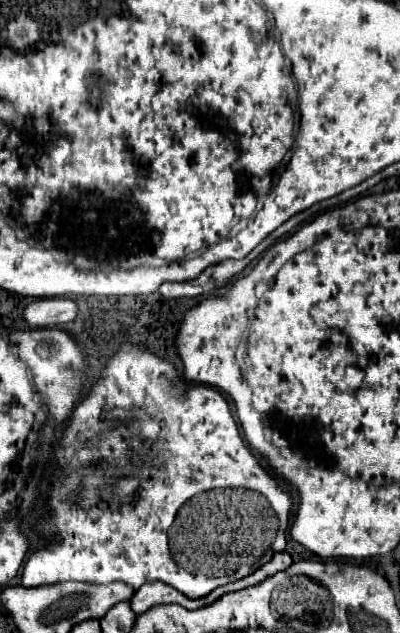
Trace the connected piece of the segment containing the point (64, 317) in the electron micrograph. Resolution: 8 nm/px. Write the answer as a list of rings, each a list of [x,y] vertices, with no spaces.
[[[57,297],[57,299],[33,301],[25,309],[23,317],[33,327],[53,327],[53,325],[73,321],[77,317],[77,313],[79,313],[79,307],[75,301],[65,299],[65,297]]]

